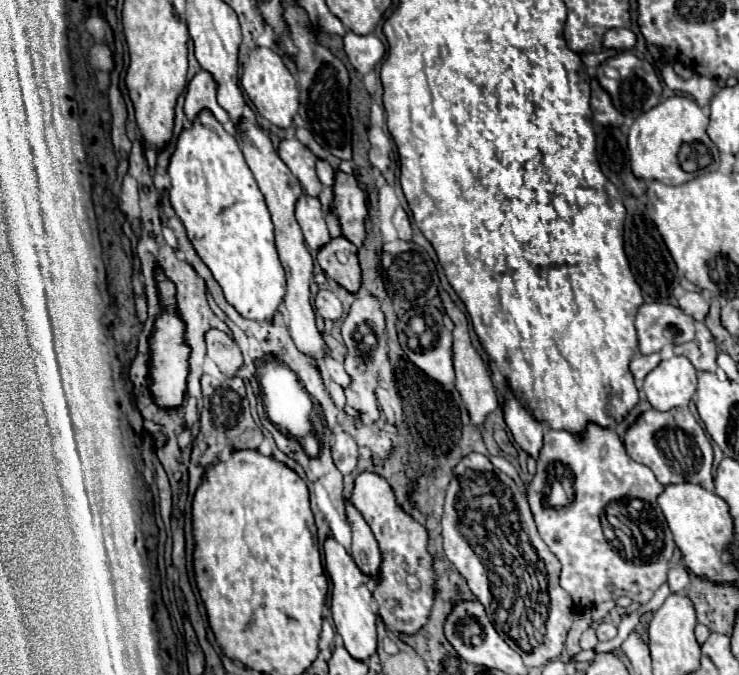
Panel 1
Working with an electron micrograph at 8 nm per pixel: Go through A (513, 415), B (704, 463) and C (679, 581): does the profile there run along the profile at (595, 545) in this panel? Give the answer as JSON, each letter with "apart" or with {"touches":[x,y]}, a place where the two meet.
{"A":{"touches":[543,441]},"B":{"touches":[641,463]},"C":{"touches":[667,571]}}

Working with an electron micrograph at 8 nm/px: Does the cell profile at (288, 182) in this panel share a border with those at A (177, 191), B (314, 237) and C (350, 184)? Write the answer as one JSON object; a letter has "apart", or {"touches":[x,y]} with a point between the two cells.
{"A":{"touches":[266,207]},"B":{"touches":[298,224]},"C":"apart"}

